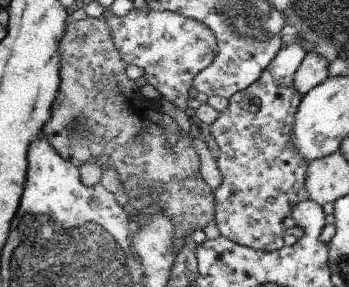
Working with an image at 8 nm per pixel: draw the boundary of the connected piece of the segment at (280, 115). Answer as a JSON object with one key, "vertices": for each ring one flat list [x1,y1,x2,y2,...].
{"vertices":[[298,36,294,43,281,47,275,58,251,86,231,96,229,106,220,112,218,119,212,123,213,138,219,146,221,155,217,166,222,174,222,185,214,191,215,222,223,238,231,242,253,248,253,250,276,251,284,247,283,220,291,216,293,206,309,199,305,190,305,177,309,162,303,160,293,146,293,122,303,94,295,90,293,78,307,52,301,46,303,38]]}

